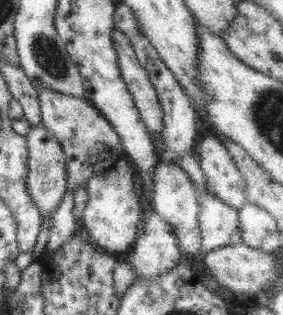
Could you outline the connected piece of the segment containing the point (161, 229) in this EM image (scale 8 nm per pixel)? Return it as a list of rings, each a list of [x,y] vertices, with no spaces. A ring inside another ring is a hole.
[[[151,211],[145,223],[145,232],[128,251],[128,264],[137,278],[155,278],[169,272],[182,259],[175,229],[161,216]]]

